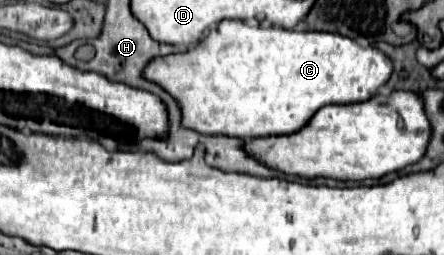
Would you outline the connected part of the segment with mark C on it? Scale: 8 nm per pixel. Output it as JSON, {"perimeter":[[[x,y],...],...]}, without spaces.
{"perimeter":[[[257,19],[246,20],[223,20],[219,23],[219,27],[215,31],[211,31],[209,37],[205,37],[205,41],[199,41],[197,47],[191,47],[185,53],[177,53],[177,55],[167,55],[167,57],[157,57],[155,61],[149,63],[149,67],[145,69],[145,77],[159,83],[163,89],[167,89],[181,105],[183,109],[183,125],[189,129],[195,129],[199,133],[205,135],[229,135],[229,137],[239,137],[239,139],[253,139],[253,137],[267,137],[267,135],[287,135],[287,133],[295,133],[301,127],[305,127],[305,123],[311,121],[311,117],[325,105],[347,105],[347,103],[359,103],[359,101],[367,101],[373,95],[377,95],[379,87],[383,87],[389,77],[393,73],[393,61],[377,47],[373,45],[359,45],[355,39],[349,39],[345,35],[337,35],[337,33],[309,33],[309,31],[293,31],[293,29],[281,29],[271,25],[267,19],[257,21]]]}

